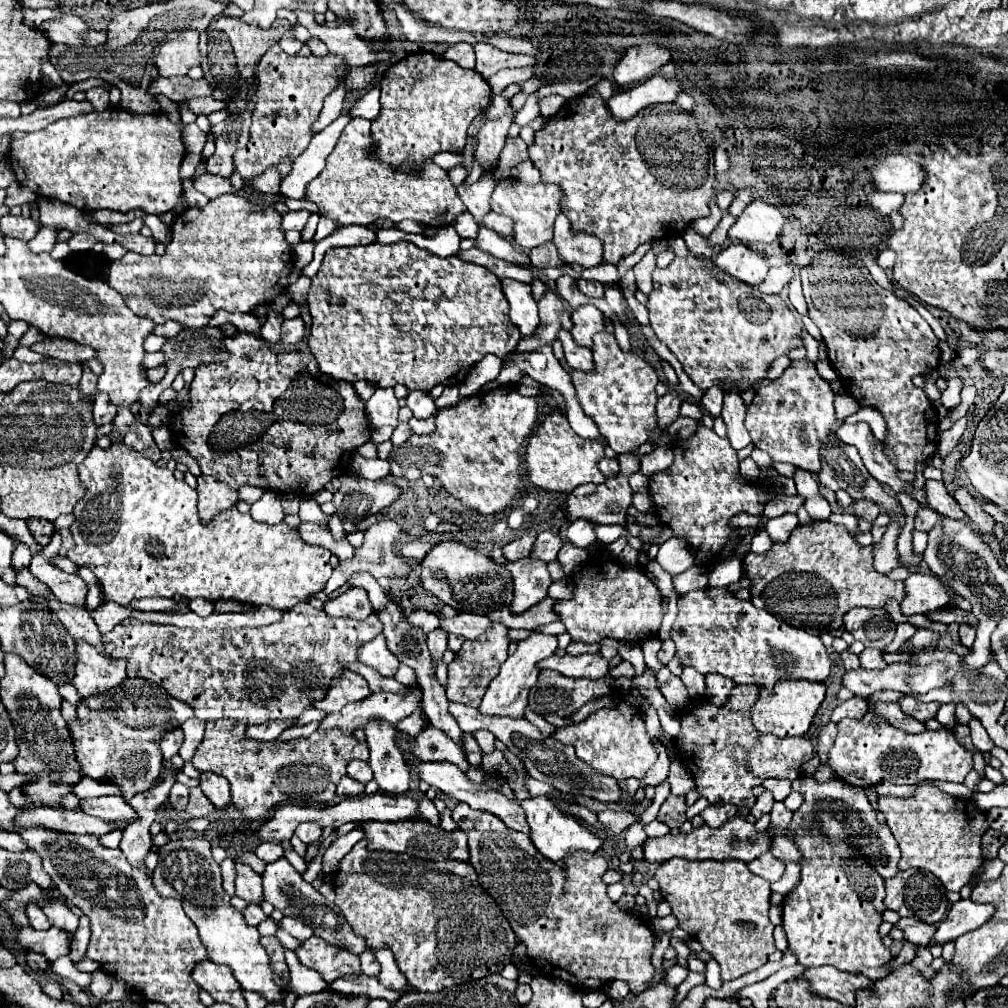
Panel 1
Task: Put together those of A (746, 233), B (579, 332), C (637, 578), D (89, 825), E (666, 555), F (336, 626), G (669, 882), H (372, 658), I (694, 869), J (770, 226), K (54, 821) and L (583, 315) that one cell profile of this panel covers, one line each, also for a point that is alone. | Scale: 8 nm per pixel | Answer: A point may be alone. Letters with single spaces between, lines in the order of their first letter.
A J
B L
C
D K
E
F
G I
H

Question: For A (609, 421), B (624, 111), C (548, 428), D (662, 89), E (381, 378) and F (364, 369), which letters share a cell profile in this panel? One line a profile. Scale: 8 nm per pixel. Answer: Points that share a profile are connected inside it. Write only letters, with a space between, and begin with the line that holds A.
A
B D
C
E F

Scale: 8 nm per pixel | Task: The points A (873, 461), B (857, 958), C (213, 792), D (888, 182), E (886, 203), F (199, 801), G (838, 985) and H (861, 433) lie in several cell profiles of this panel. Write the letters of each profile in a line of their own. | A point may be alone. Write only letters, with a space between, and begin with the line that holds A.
A H
B
C
D
E
F
G

